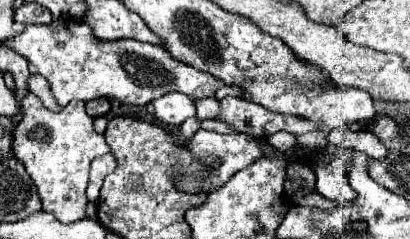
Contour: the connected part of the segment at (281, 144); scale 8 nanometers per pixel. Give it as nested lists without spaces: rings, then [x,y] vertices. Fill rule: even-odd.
[[[275,132],[275,134],[271,134],[271,138],[267,138],[267,142],[273,144],[281,152],[285,152],[287,148],[291,148],[291,146],[297,144],[295,136],[293,134],[287,134],[287,132]]]

